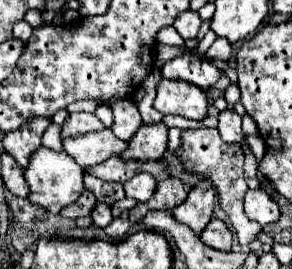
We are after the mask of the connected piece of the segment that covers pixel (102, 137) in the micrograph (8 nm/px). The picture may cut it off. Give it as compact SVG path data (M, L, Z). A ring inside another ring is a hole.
M101 129L97 133L63 139L63 149L77 161L77 165L87 169L109 159L111 155L121 155L127 149L127 143L117 139L109 129Z

